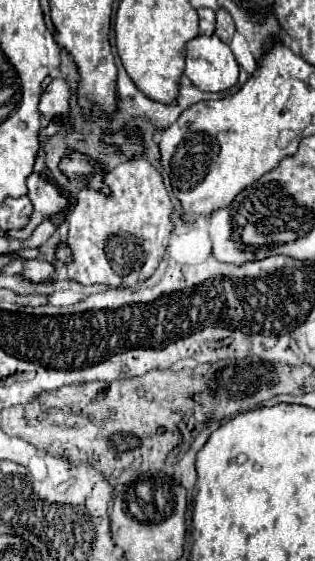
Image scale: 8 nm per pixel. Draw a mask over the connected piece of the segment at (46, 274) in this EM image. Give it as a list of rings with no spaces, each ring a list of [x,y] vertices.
[[[22,259],[22,277],[32,283],[46,283],[54,281],[54,265],[40,259]]]

